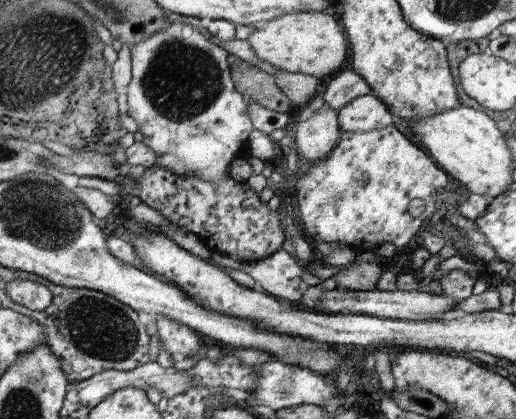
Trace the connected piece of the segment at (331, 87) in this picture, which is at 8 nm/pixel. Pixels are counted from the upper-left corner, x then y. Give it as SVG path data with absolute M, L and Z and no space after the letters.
M353 68L344 70L334 76L329 82L323 96L324 104L328 104L334 110L342 110L346 104L360 96L373 93L371 86L363 76L360 76Z

